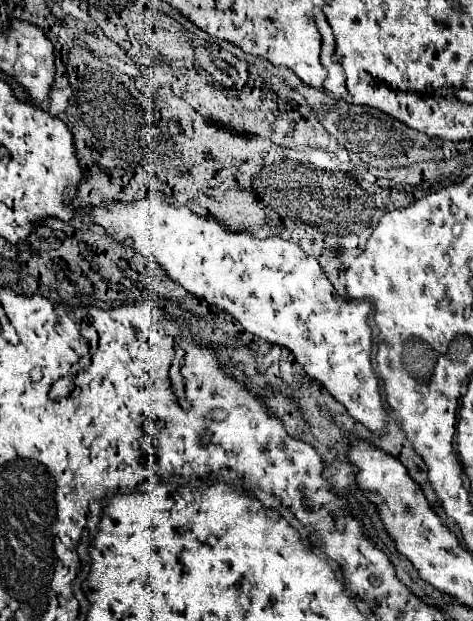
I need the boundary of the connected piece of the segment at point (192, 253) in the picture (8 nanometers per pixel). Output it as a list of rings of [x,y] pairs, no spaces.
[[[149,191],[147,196],[136,203],[114,205],[110,211],[92,209],[92,215],[84,223],[98,223],[108,233],[116,235],[120,241],[126,237],[134,239],[134,249],[148,259],[154,259],[166,269],[166,273],[180,283],[192,295],[206,299],[210,305],[216,305],[228,311],[248,333],[262,337],[270,343],[286,347],[294,359],[304,367],[304,371],[320,381],[336,401],[340,401],[348,413],[366,425],[370,431],[382,435],[388,423],[388,413],[382,407],[378,377],[370,369],[370,349],[372,349],[372,331],[366,323],[370,313],[368,303],[346,303],[334,295],[334,287],[322,273],[318,261],[306,255],[298,245],[292,245],[280,237],[256,239],[248,233],[230,233],[218,225],[212,217],[204,219],[188,209],[176,209],[167,201],[168,195],[162,191]]]

